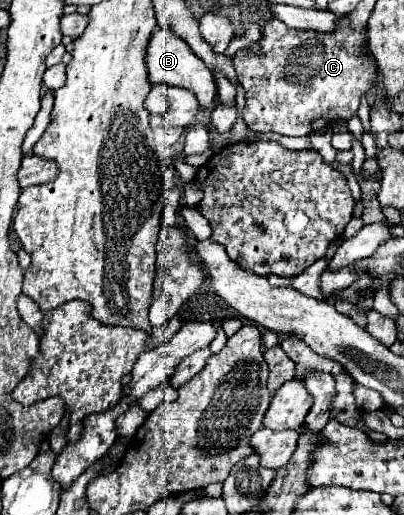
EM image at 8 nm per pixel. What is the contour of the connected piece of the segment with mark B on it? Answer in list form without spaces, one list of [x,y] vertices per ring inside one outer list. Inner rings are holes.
[[[154,28],[152,36],[148,40],[148,46],[146,46],[146,68],[148,68],[148,80],[152,84],[164,82],[170,86],[188,88],[196,94],[202,108],[214,106],[216,84],[214,84],[214,76],[212,76],[210,68],[206,64],[202,64],[202,60],[198,60],[198,56],[194,56],[194,52],[190,52],[190,46],[186,46],[182,38],[178,38],[174,32],[170,32],[170,28]]]

